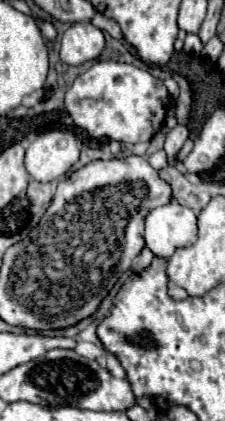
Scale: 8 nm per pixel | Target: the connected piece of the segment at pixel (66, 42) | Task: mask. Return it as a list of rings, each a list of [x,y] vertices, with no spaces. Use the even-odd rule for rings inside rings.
[[[74,23],[62,35],[60,57],[68,65],[82,65],[96,59],[105,46],[105,38],[92,23]]]

